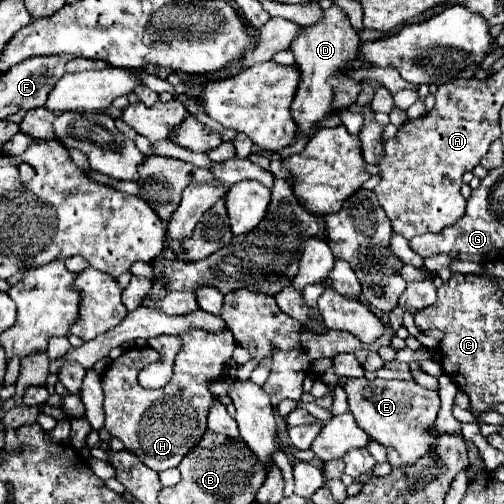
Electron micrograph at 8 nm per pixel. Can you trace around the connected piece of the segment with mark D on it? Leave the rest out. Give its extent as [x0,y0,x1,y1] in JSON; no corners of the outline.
[291,6,359,132]

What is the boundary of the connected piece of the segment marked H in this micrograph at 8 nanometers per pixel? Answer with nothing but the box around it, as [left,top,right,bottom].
[101,328,237,472]

